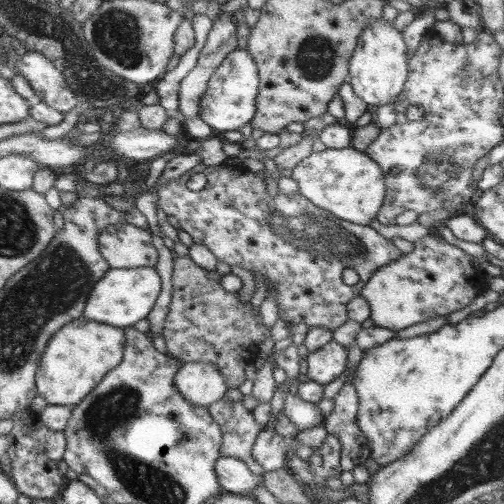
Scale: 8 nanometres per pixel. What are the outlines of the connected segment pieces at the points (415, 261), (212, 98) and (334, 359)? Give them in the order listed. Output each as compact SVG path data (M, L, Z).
M424 236L413 243L412 252L402 253L393 263L373 271L360 297L370 305L374 325L392 331L402 330L455 310L468 308L474 299L488 289L489 276L474 267L474 257L438 236Z
M236 48L222 60L208 80L208 89L202 98L200 118L216 131L238 130L256 114L259 94L259 72L246 49Z
M334 339L316 352L307 355L310 380L325 385L338 378L348 366L348 348L336 342Z

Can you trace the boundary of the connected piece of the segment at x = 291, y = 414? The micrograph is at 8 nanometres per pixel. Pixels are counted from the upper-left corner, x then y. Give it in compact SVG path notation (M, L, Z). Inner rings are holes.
M288 389L284 392L283 412L298 431L319 427L325 421L317 404L304 402L297 394L290 393Z

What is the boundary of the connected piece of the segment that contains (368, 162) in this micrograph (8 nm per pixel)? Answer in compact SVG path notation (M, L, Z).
M351 146L312 151L292 169L292 178L298 184L299 193L312 204L354 224L370 225L386 196L384 173L378 163Z

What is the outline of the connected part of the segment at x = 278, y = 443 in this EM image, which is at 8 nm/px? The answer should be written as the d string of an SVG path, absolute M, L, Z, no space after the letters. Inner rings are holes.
M264 428L254 444L253 458L265 472L274 472L286 468L288 452L288 438L272 429Z

